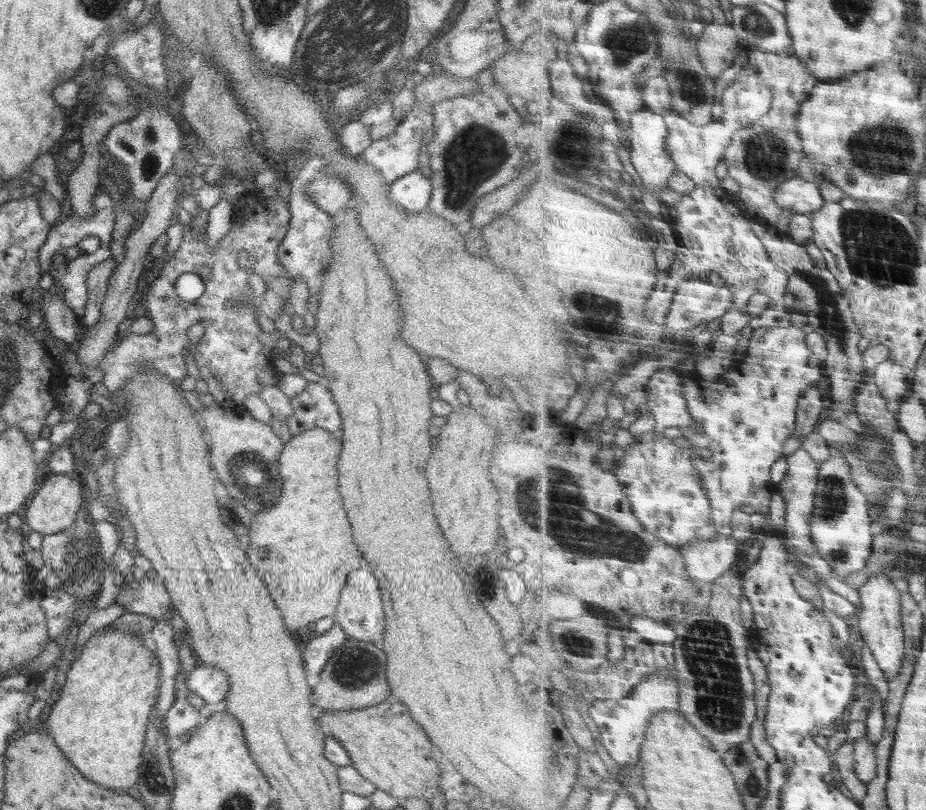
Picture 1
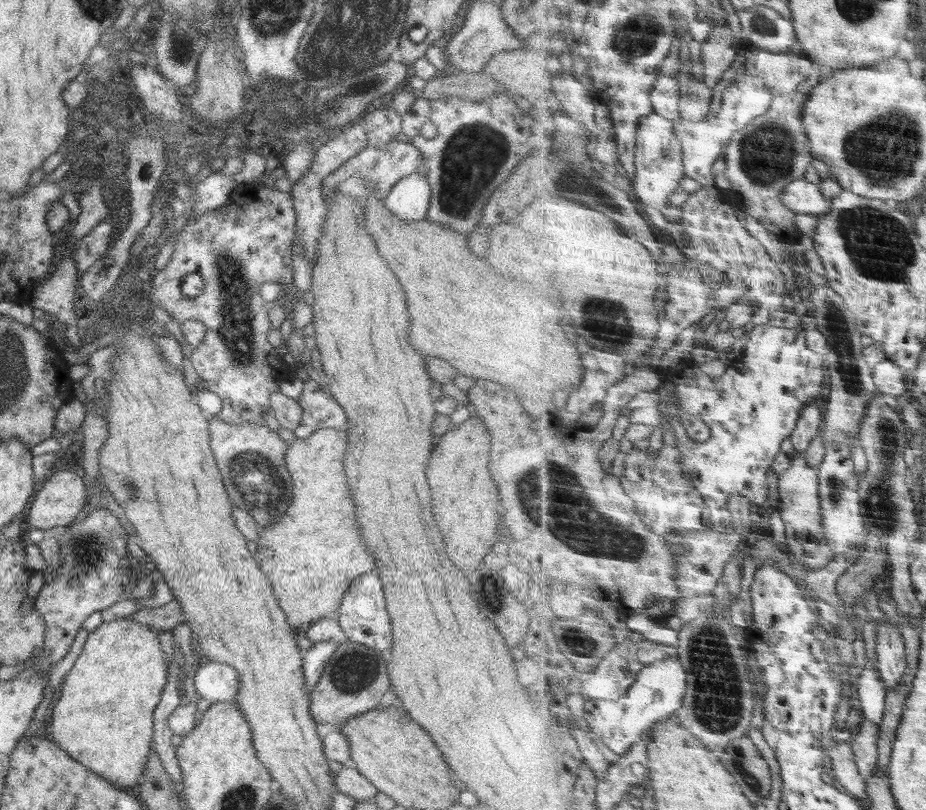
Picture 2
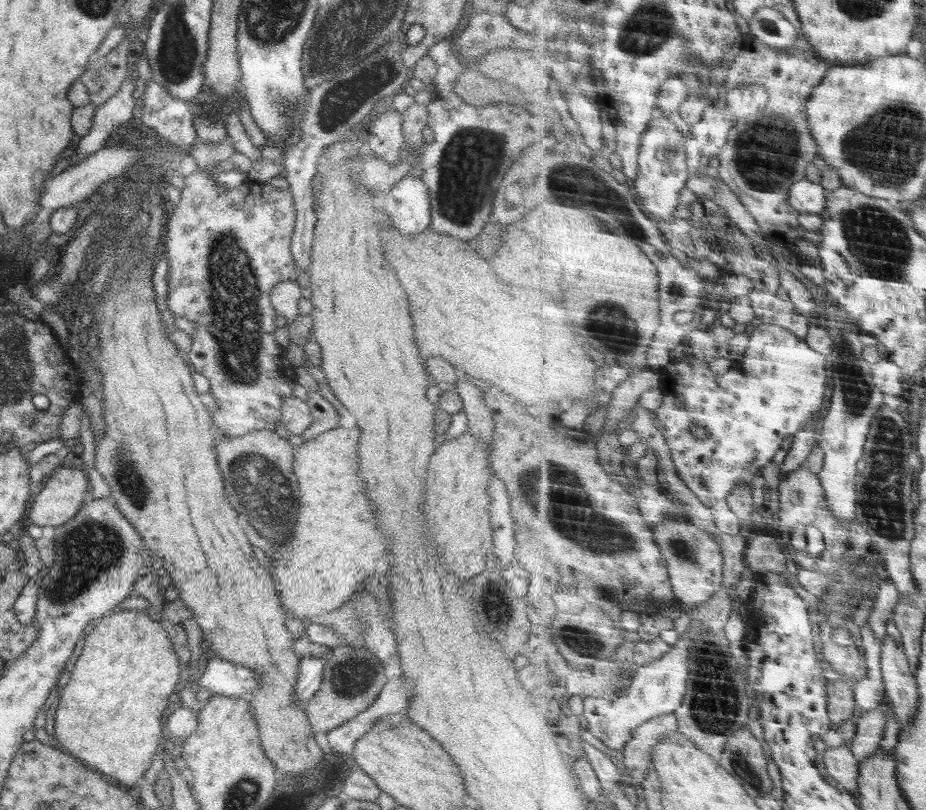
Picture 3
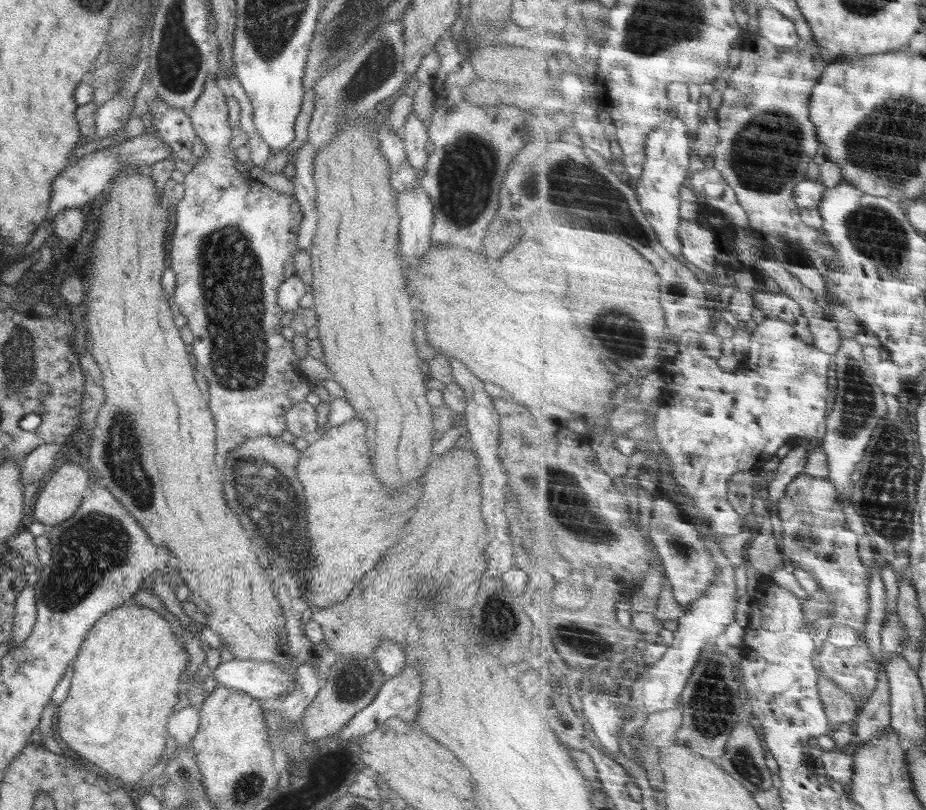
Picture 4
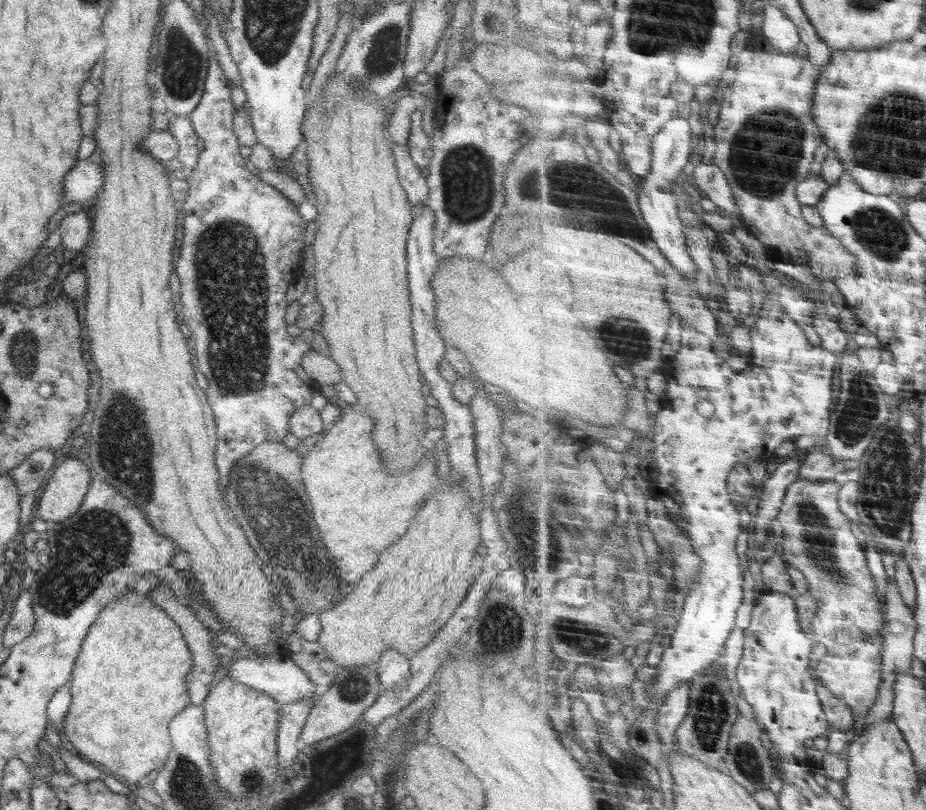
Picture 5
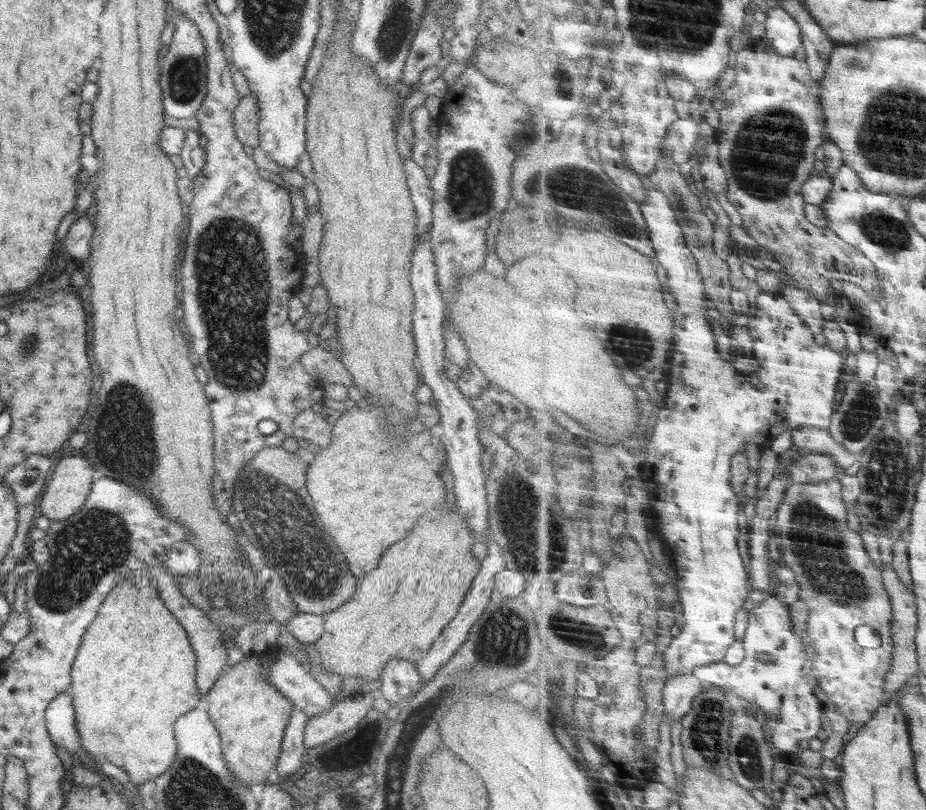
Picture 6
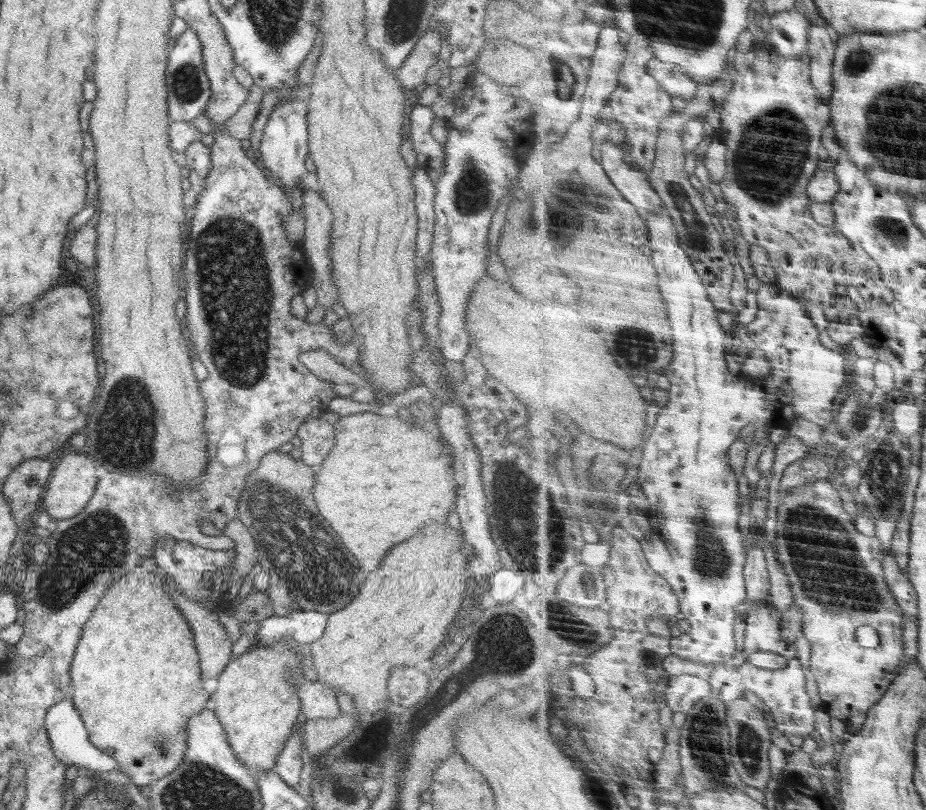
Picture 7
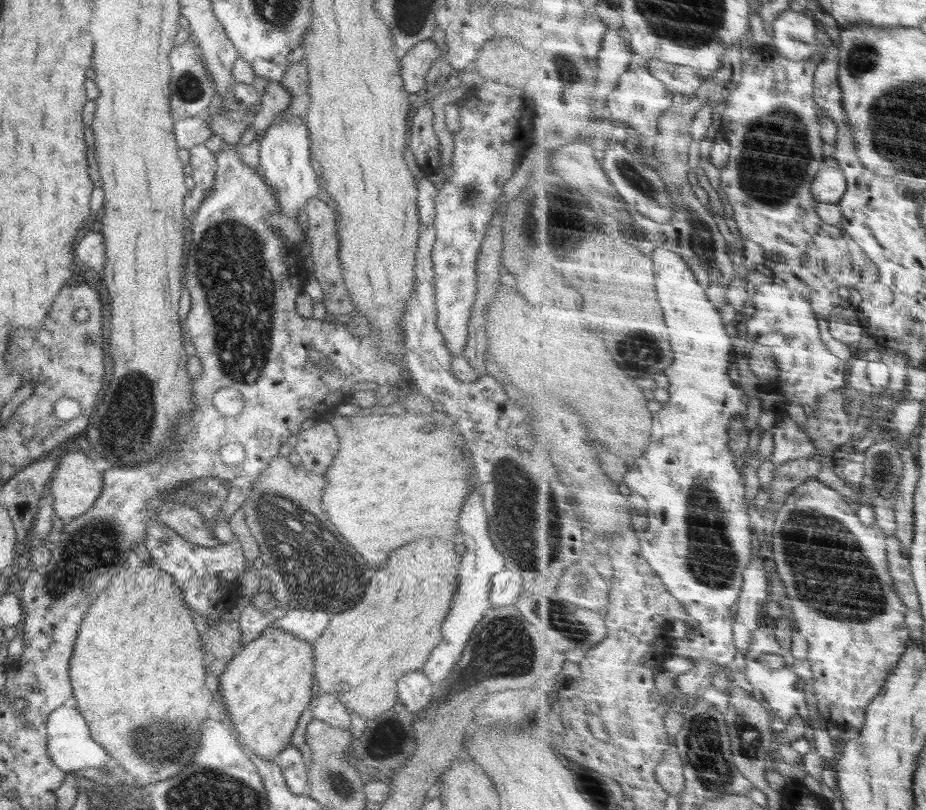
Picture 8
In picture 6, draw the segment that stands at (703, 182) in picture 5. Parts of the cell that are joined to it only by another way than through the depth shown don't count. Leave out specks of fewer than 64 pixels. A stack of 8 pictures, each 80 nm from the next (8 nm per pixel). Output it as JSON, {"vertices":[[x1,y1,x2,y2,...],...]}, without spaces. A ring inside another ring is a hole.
{"vertices":[[708,144,708,149,705,153,704,162,700,164,701,174,704,176,705,186,710,192,725,194,728,196,729,178,727,170,723,167,721,161,721,145]]}

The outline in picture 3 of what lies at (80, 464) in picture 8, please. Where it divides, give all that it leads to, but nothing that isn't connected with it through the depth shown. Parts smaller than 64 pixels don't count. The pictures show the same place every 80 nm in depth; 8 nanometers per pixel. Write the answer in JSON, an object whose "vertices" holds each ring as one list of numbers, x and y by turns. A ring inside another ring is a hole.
{"vertices":[[61,467,36,494,28,518,44,528,64,525,82,509,90,490,88,474,73,467]]}

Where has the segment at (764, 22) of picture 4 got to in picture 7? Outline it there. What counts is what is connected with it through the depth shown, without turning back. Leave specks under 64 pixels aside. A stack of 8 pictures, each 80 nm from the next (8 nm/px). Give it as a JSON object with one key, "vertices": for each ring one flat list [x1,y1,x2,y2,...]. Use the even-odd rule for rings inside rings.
{"vertices":[[797,9,777,12,771,17,768,39,784,57,800,57,810,50,811,26,816,22]]}

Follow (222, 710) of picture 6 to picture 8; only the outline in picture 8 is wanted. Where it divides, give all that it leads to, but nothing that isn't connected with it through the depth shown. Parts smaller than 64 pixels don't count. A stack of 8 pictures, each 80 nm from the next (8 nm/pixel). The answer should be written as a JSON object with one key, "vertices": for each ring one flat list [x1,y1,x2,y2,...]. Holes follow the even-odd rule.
{"vertices":[[270,625,266,627,250,643,242,646,239,652,226,665,219,676,219,694,225,706,230,721,234,724,234,732,240,734,240,745,260,759,275,762,275,757,291,743,292,735,298,726,302,712,309,706,312,696,312,682,314,682,314,645,295,638,291,632,286,632]]}

